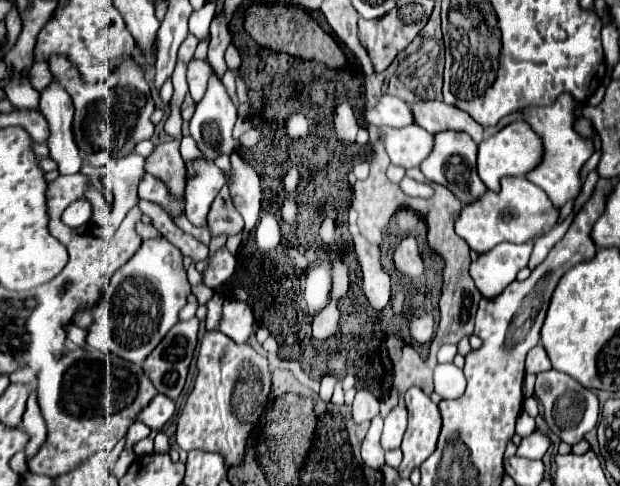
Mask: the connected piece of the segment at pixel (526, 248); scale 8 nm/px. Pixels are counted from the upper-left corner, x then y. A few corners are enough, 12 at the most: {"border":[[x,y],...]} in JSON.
{"border":[[533,241],[499,243],[471,263],[483,297],[527,267]]}

